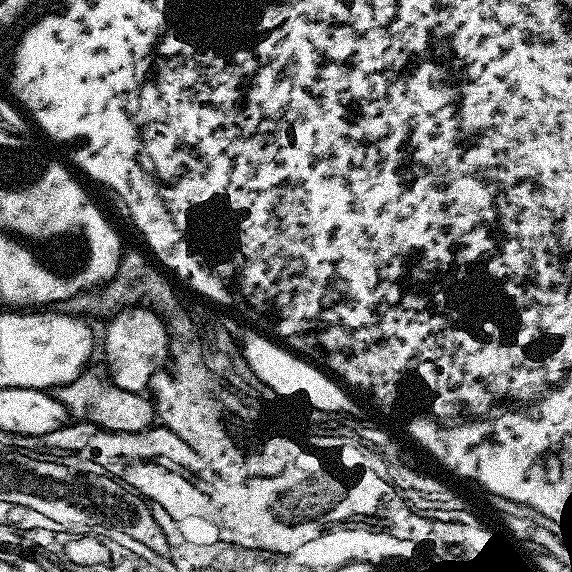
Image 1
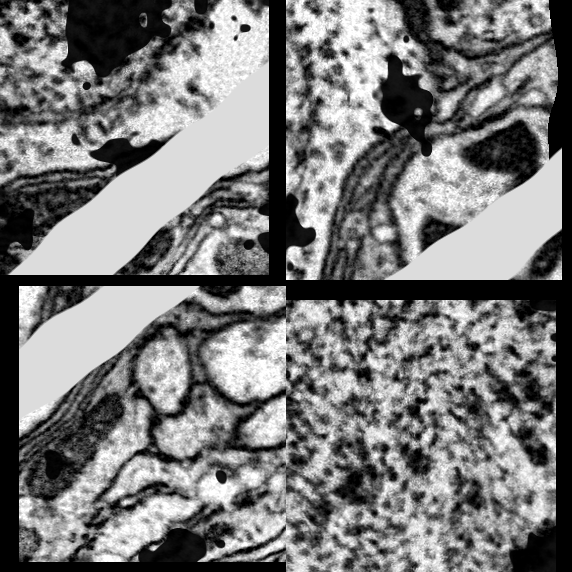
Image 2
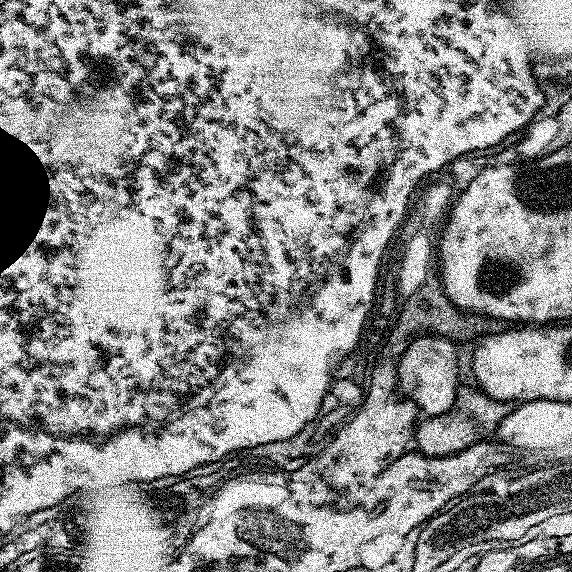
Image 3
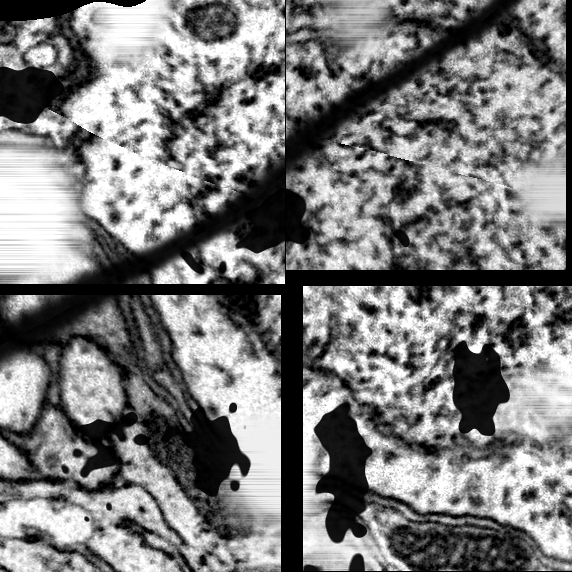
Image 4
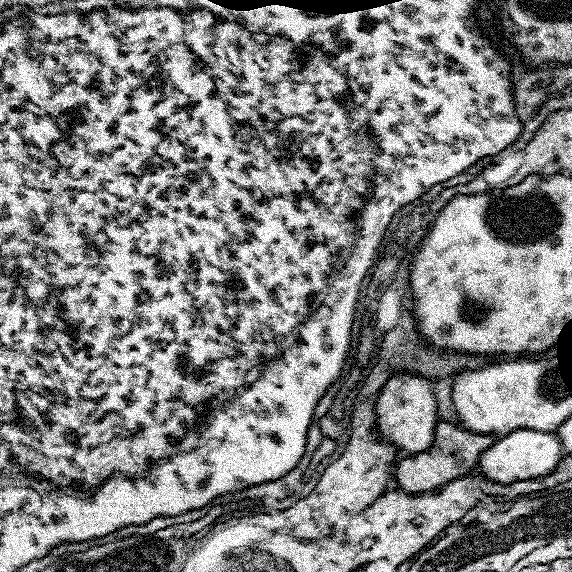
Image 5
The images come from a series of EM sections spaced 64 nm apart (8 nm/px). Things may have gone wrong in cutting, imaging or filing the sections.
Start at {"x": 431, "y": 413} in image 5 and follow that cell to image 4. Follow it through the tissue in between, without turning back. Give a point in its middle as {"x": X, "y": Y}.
{"x": 92, "y": 385}

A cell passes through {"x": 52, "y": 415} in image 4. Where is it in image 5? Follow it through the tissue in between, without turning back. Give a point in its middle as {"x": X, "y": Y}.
{"x": 455, "y": 451}

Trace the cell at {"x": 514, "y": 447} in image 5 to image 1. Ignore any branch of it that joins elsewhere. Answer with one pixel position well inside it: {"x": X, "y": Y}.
{"x": 26, "y": 411}

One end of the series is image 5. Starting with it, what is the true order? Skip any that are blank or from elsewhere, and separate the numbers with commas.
5, 3, 1, 2, 4

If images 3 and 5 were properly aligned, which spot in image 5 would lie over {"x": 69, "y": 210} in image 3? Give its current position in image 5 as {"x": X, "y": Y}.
{"x": 46, "y": 261}

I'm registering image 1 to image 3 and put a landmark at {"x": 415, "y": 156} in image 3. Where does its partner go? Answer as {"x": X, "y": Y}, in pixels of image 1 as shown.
{"x": 117, "y": 160}

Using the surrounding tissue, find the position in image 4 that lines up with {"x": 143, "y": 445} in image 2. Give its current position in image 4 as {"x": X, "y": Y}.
{"x": 134, "y": 476}

